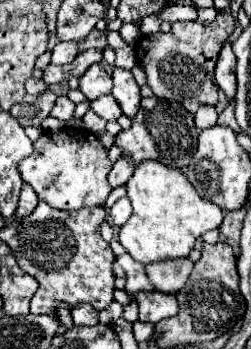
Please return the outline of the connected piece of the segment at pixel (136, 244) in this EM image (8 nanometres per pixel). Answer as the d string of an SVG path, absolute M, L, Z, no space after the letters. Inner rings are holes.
M155 160L137 164L133 176L125 184L127 198L133 204L133 214L119 230L119 242L141 264L187 258L197 238L207 230L215 230L223 222L223 212L213 202L205 202L189 184L181 170L165 168Z

